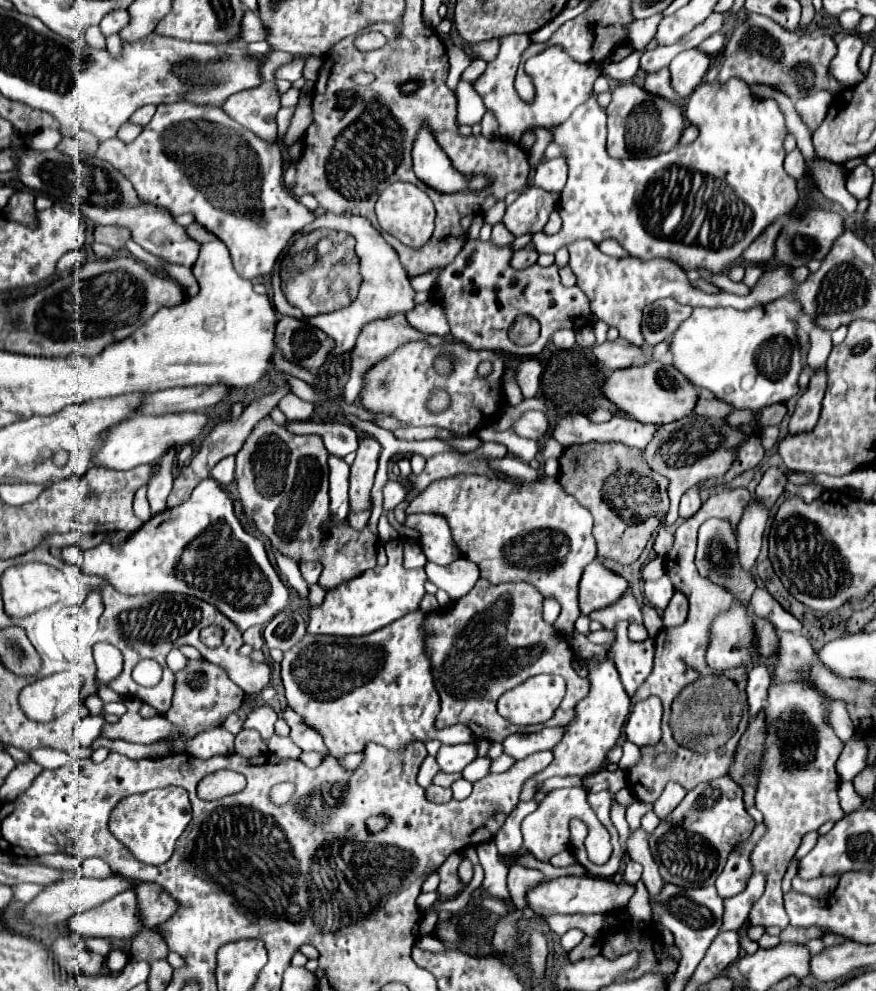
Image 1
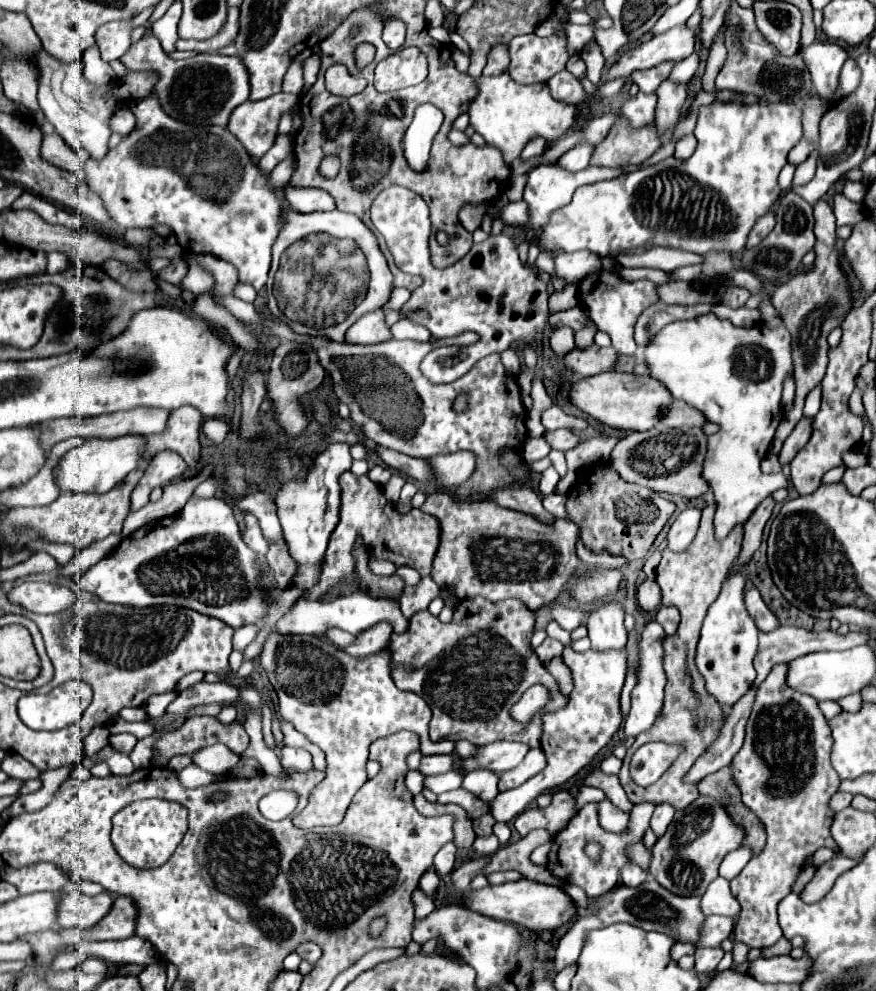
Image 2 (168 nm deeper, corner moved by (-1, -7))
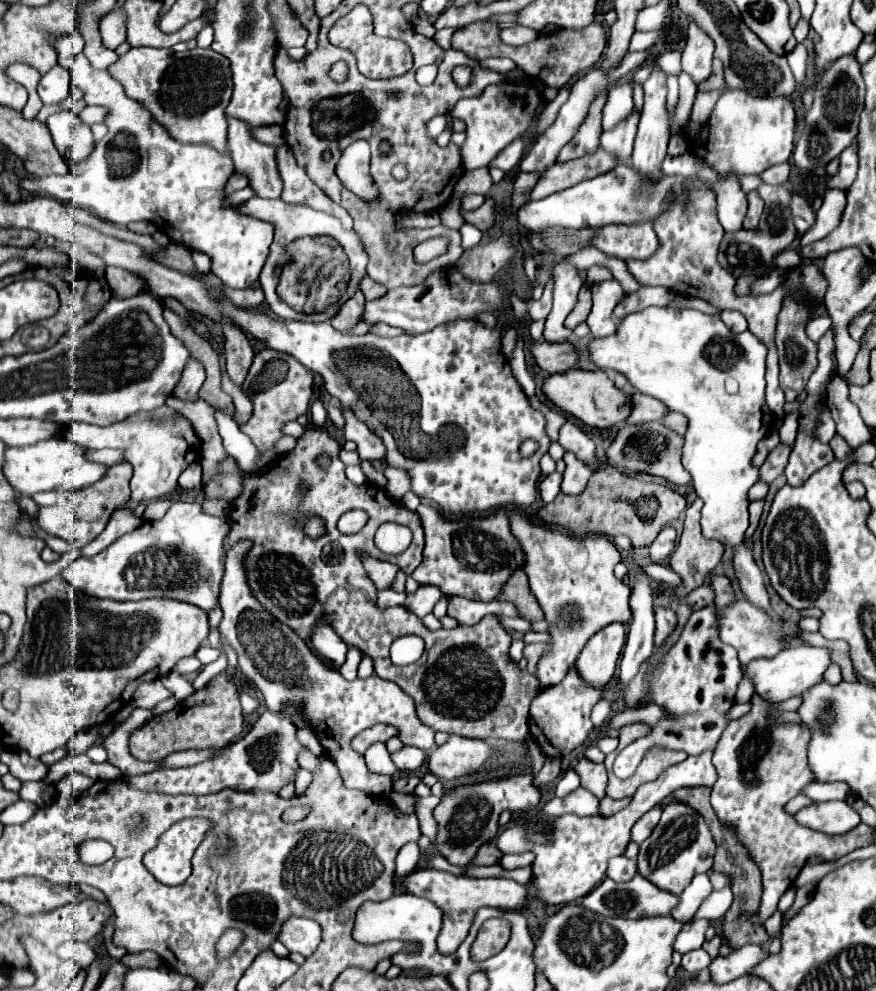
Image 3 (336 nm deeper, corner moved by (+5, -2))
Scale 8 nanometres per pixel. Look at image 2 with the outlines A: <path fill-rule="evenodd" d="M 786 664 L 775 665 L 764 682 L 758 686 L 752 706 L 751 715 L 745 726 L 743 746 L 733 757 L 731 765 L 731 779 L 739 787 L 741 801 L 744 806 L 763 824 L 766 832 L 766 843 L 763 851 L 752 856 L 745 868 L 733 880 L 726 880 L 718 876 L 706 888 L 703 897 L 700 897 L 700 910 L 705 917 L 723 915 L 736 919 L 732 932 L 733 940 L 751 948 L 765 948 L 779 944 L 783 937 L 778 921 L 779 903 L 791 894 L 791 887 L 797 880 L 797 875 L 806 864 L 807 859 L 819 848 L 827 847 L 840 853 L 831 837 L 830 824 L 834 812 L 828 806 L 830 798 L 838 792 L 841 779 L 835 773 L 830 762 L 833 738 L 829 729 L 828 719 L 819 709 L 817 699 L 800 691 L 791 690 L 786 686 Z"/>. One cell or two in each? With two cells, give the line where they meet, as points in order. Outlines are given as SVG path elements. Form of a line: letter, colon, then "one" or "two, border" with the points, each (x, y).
A: two, border (730, 880), (730, 892), (739, 905), (736, 918)

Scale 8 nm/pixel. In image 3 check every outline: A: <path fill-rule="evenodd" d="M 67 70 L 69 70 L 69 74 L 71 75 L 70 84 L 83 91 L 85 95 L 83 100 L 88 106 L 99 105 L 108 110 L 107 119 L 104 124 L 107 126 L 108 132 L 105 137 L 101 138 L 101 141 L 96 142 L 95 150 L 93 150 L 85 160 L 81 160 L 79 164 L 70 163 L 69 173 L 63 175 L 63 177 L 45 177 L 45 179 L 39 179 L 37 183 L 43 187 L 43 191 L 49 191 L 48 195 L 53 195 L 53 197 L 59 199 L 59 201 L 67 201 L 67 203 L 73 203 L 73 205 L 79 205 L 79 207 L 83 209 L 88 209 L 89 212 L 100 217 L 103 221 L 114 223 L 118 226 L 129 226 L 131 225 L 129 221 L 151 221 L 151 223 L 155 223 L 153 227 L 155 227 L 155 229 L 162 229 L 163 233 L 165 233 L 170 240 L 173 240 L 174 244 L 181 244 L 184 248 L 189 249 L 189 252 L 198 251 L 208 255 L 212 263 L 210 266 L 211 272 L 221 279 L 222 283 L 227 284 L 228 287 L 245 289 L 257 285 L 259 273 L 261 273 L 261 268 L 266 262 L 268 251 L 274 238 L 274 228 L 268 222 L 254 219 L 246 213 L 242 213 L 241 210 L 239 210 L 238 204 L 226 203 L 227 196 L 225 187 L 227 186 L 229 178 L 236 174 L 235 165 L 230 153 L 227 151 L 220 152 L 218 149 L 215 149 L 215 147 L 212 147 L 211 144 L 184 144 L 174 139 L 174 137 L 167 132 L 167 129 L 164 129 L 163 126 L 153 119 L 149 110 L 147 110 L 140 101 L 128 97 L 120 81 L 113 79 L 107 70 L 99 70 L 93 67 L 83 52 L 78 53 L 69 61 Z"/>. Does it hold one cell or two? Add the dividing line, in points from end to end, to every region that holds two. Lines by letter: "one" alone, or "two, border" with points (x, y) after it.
A: one

